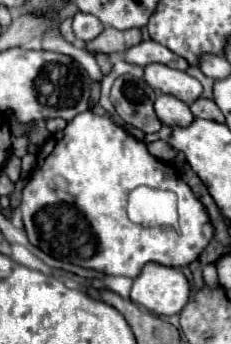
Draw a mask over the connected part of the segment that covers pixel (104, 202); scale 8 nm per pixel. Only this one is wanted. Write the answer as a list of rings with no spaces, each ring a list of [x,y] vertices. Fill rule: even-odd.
[[[87,110],[77,114],[61,132],[55,132],[47,144],[37,154],[37,168],[23,188],[21,200],[23,224],[29,236],[29,242],[41,248],[45,254],[69,262],[81,268],[99,270],[109,276],[129,276],[137,278],[147,262],[157,262],[163,266],[187,266],[199,258],[213,238],[213,224],[209,220],[207,208],[199,202],[193,190],[177,176],[173,168],[163,164],[149,154],[145,142],[131,136],[121,126],[113,124],[109,118]],[[137,186],[151,186],[161,190],[171,190],[179,196],[179,228],[181,234],[171,227],[153,227],[135,224],[127,218],[127,196]]]

